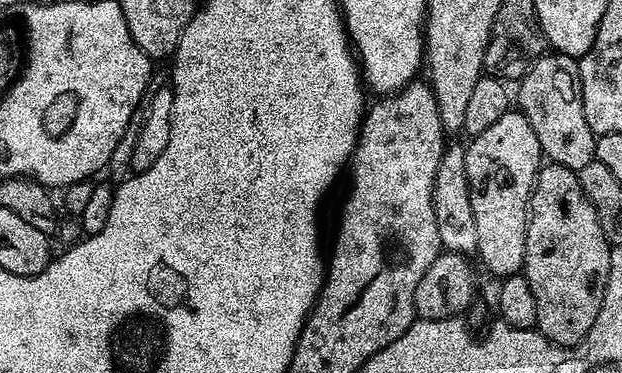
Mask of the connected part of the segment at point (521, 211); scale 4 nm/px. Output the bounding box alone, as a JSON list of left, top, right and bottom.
[464,110,542,278]

